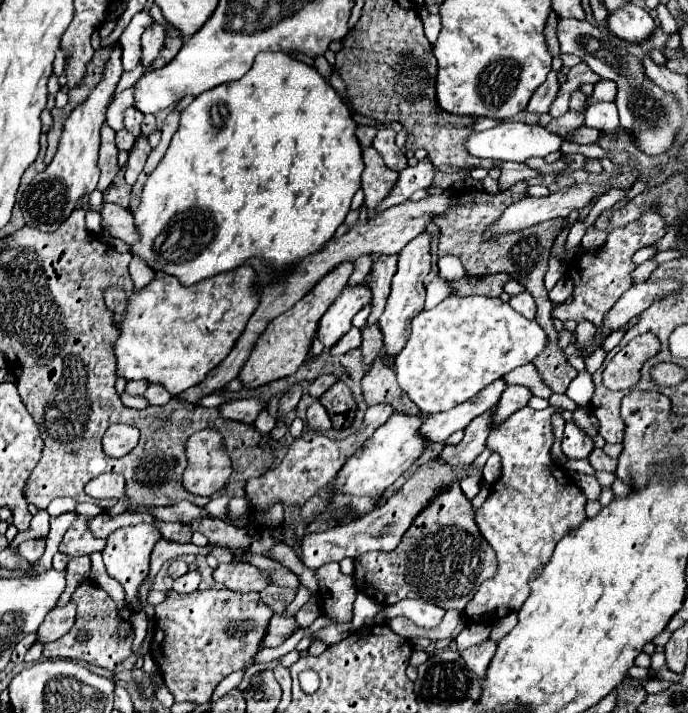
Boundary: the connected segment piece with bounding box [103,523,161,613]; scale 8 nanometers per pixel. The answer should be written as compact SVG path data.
M139 523L135 527L123 527L115 531L113 535L109 535L107 539L107 547L103 551L103 563L105 563L107 573L115 581L119 581L121 587L125 589L125 609L129 609L131 613L141 611L139 587L149 577L149 555L153 551L153 545L159 539L161 539L161 533L153 525L145 525L145 523Z

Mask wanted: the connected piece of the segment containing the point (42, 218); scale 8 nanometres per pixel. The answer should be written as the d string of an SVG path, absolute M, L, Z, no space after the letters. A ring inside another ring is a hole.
M115 43L113 51L111 51L111 57L107 59L107 69L103 71L103 81L99 81L99 85L89 93L87 101L79 103L69 113L53 161L23 191L23 197L21 197L19 205L21 205L21 211L23 211L25 223L29 227L37 227L39 231L47 231L47 233L59 229L59 225L75 209L75 203L81 197L87 197L89 193L93 193L93 189L97 187L97 181L99 181L99 167L97 167L99 131L101 131L101 125L105 121L107 107L113 99L113 93L115 93L115 87L119 83L121 73L123 73L121 47L119 47L119 43Z

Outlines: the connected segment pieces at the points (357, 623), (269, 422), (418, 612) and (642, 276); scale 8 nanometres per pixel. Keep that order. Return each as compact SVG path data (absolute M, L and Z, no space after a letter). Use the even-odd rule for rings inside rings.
M359 593L353 611L355 611L355 615L353 615L351 625L355 629L361 629L361 627L367 627L367 625L373 625L373 615L379 611L379 605L373 603L373 599L369 599L363 593Z
M261 413L259 415L259 419L255 421L255 431L257 433L261 433L261 435L267 435L271 429L273 429L273 425L275 425L275 419L269 415L269 413Z
M403 599L403 601L395 603L395 605L385 605L383 611L385 611L385 615L389 619L397 617L397 615L405 615L415 625L419 625L423 629L431 629L431 627L439 625L443 615L445 615L445 611L439 609L437 605L423 603L423 601L417 601L417 599Z
M649 259L649 261L641 263L641 265L635 269L635 273L633 273L633 279L635 279L635 283L641 283L641 281L649 279L649 277L651 277L651 273L653 273L657 267L659 267L659 265L657 265L653 259Z

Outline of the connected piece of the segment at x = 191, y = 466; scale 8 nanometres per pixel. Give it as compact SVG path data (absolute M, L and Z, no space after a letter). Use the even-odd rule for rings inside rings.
M203 429L191 435L185 443L185 455L187 469L183 473L183 487L193 495L215 495L231 475L223 437L215 429Z

